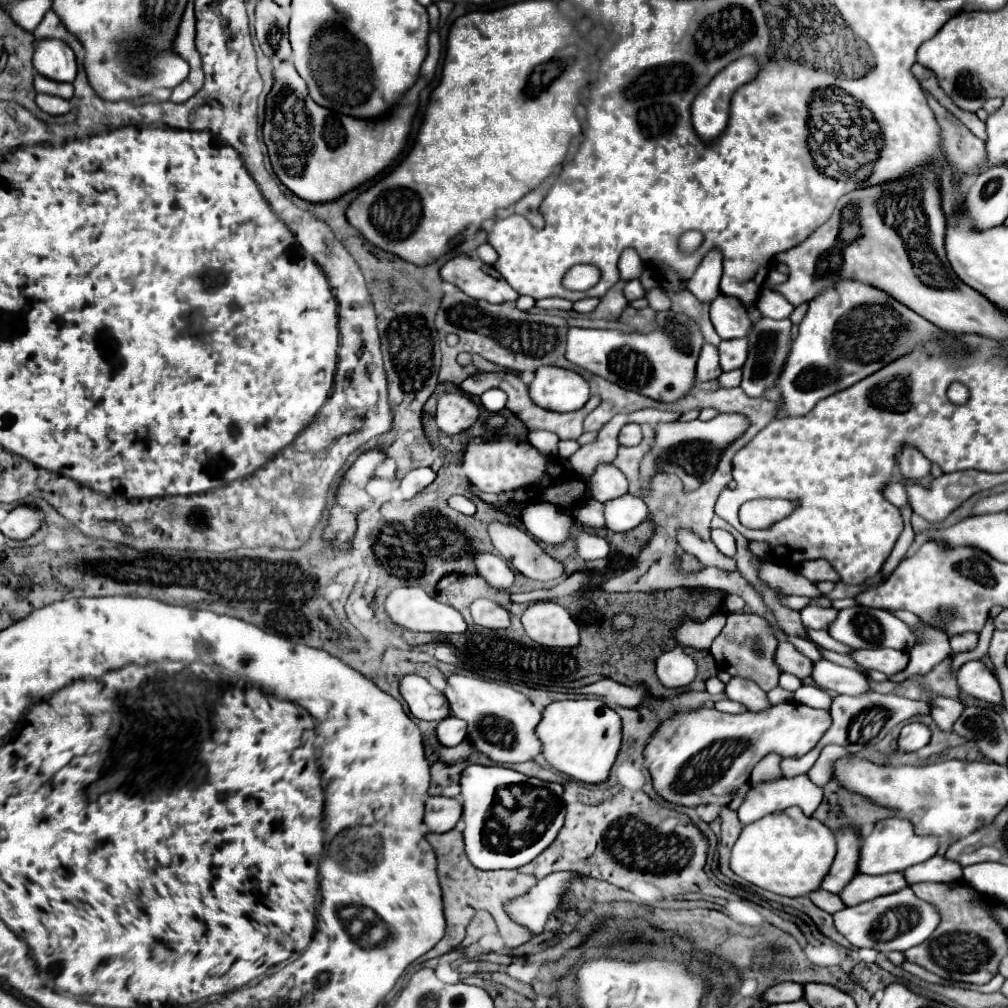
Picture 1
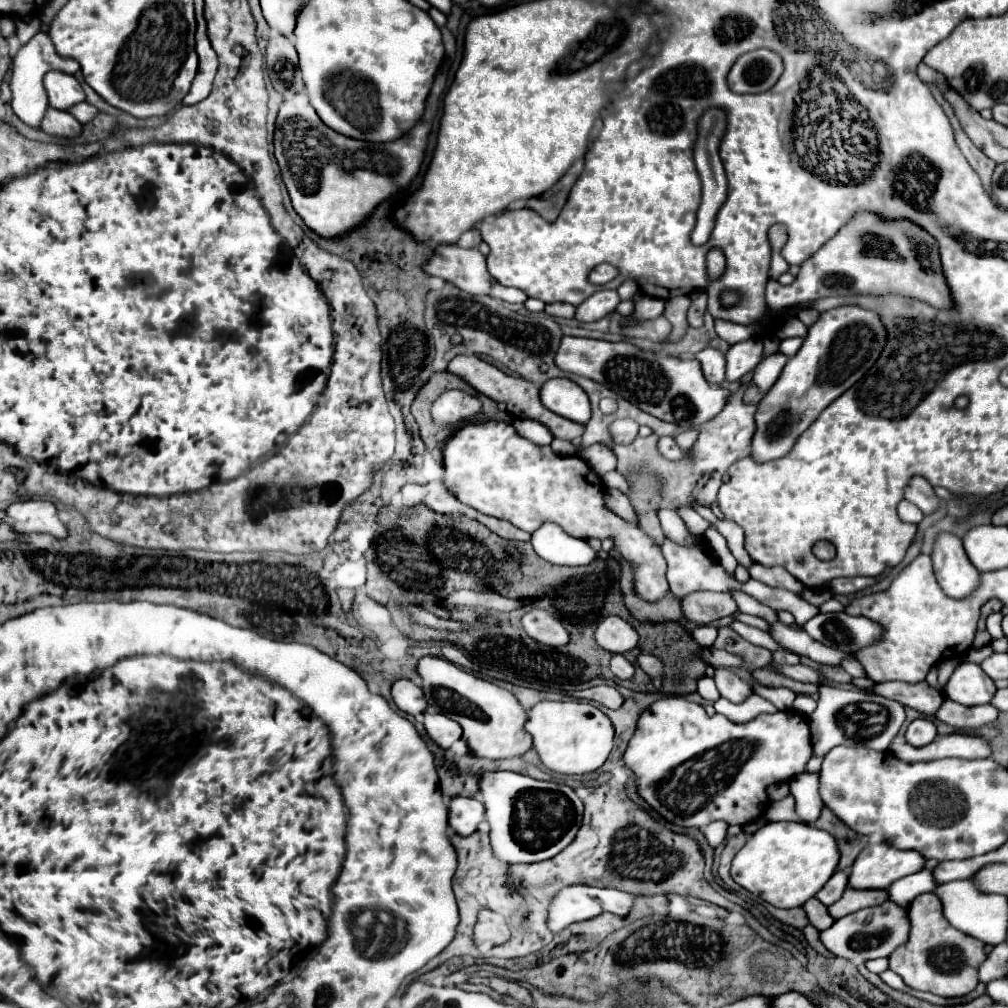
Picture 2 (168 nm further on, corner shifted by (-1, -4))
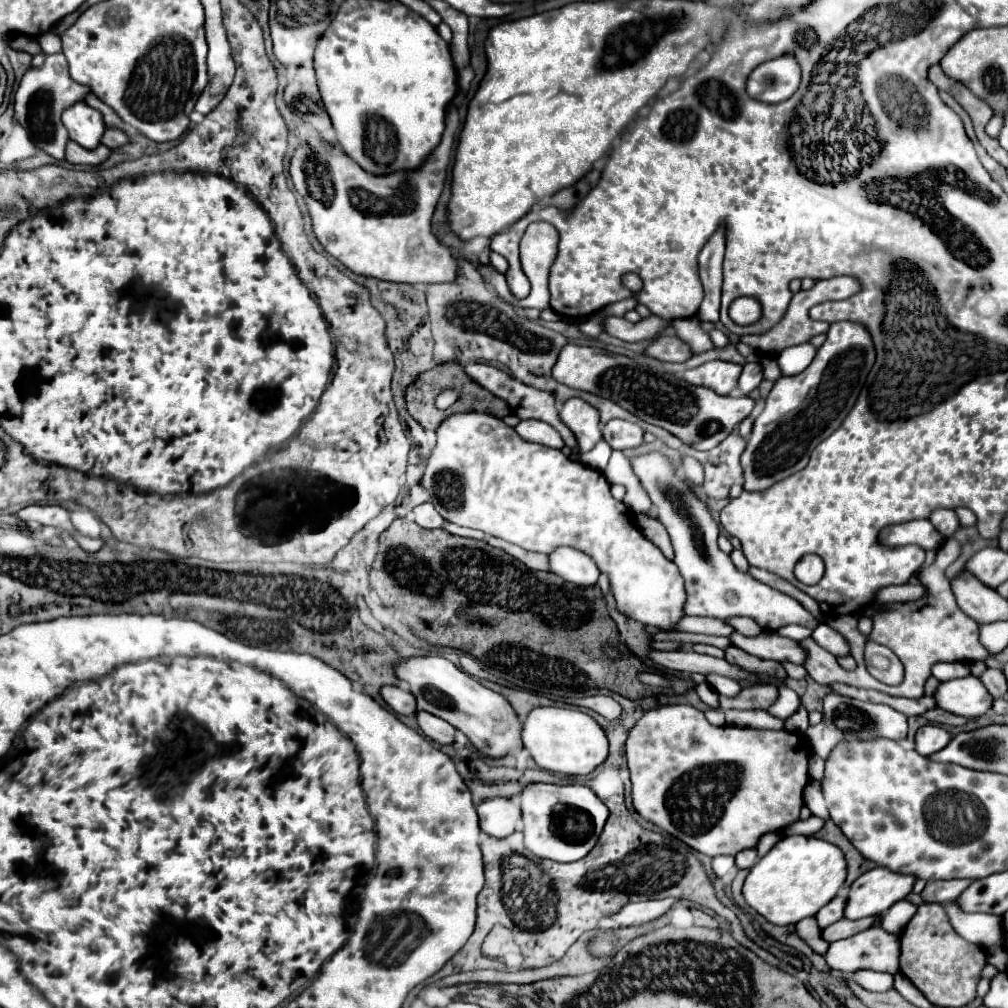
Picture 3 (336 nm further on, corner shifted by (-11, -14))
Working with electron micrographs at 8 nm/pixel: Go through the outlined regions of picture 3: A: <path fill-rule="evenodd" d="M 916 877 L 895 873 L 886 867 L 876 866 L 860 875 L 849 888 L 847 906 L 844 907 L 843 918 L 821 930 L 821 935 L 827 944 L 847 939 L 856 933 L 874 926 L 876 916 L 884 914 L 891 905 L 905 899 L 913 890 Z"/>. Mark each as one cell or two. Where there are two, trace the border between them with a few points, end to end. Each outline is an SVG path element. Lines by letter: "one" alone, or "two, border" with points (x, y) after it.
A: two, border (875, 916), (864, 916), (857, 919), (843, 918)

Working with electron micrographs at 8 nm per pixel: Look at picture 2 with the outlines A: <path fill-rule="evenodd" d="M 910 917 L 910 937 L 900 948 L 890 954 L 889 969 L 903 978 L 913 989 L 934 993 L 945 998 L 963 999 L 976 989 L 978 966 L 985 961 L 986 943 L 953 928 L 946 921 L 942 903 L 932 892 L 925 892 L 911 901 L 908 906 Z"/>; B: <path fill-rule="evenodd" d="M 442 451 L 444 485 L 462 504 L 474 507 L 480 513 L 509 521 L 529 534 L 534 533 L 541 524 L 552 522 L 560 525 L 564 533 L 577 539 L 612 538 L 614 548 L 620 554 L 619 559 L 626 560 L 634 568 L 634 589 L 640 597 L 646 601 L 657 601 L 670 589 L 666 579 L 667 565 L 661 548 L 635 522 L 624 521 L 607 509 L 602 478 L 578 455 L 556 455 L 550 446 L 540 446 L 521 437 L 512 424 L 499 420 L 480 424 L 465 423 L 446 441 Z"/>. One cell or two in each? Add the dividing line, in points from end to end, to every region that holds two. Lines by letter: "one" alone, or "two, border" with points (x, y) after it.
A: one
B: one

